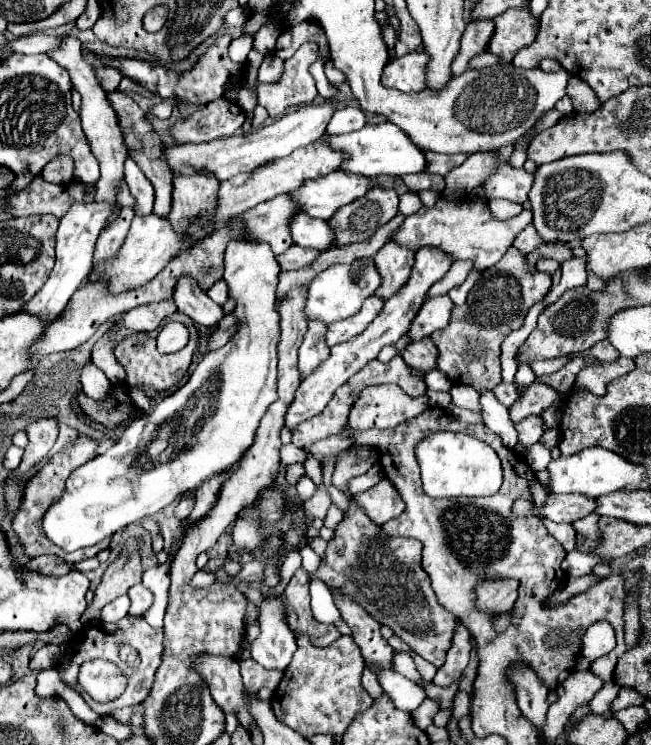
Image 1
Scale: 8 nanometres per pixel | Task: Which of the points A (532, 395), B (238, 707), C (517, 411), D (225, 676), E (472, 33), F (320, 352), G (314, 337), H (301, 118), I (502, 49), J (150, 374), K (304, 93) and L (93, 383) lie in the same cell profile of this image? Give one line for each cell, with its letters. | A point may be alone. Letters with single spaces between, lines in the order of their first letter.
A C
B D
E
F G
H
I
J
K
L

